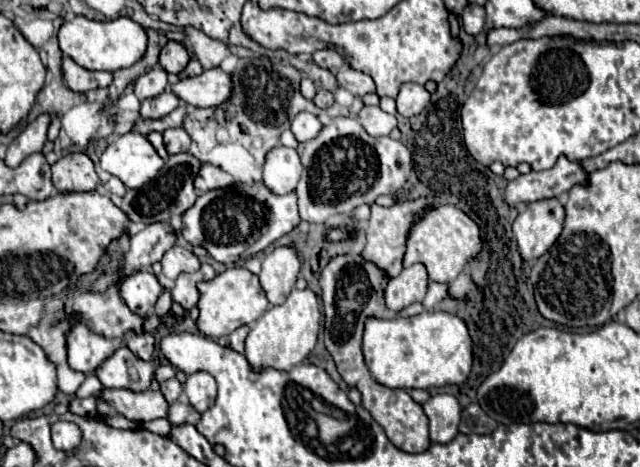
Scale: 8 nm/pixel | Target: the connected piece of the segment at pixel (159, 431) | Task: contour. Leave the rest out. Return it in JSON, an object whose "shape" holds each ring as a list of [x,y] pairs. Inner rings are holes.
{"shape":[[[154,419],[154,421],[148,421],[148,423],[142,423],[142,427],[146,427],[148,431],[156,433],[156,435],[162,435],[162,437],[170,437],[170,423],[166,419]]]}

